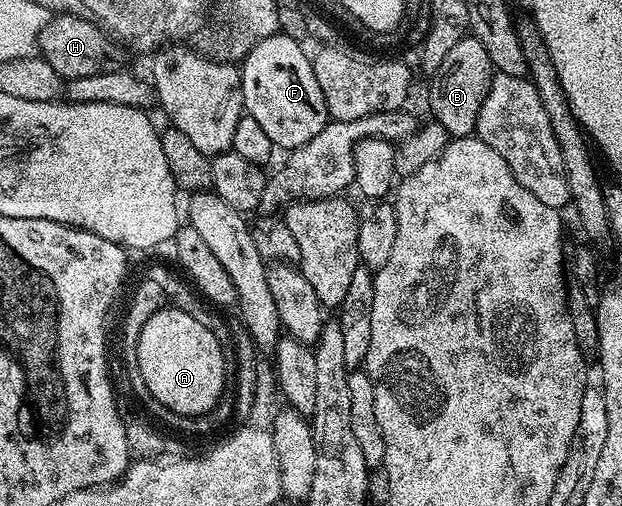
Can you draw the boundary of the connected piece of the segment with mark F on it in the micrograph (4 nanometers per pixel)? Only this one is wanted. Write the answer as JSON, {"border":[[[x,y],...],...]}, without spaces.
{"border":[[[277,33],[258,41],[239,64],[245,112],[262,125],[276,149],[306,145],[310,137],[318,137],[330,122],[322,89],[314,78],[309,52],[300,47],[303,47],[301,40]]]}

